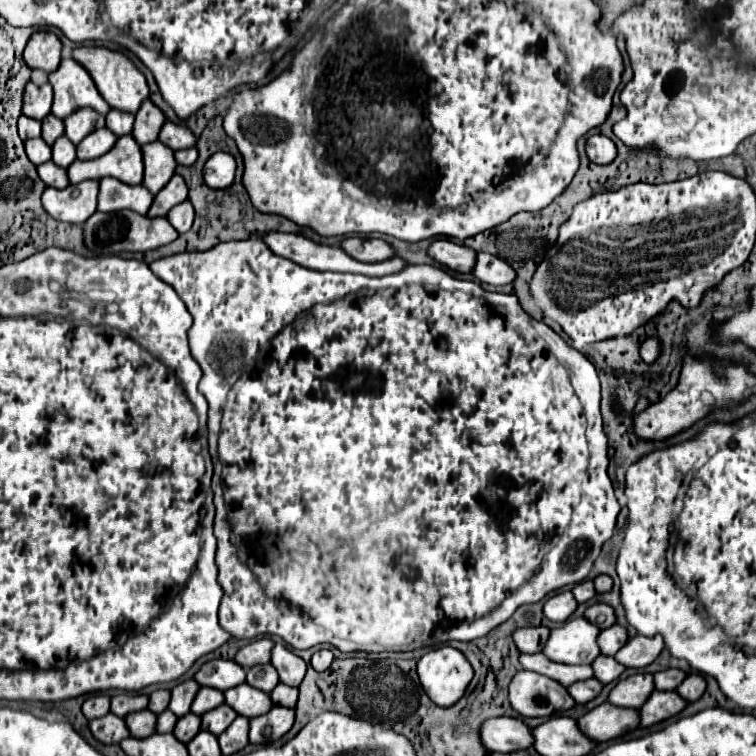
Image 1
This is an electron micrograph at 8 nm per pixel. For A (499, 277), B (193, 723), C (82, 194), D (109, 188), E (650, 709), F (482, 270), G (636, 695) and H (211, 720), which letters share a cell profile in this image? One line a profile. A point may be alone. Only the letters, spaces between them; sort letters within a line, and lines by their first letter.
A F
B
C
D
E
G
H

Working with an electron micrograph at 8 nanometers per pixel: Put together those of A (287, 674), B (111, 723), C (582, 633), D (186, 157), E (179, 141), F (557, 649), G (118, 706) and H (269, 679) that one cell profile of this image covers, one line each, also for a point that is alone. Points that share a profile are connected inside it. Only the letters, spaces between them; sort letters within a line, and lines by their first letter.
A
B
C F
D
E
G
H

